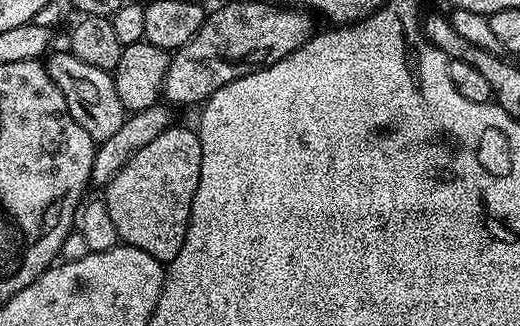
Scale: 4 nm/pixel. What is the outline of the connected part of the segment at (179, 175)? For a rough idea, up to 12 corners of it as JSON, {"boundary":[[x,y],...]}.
{"boundary":[[193,129],[135,152],[102,193],[120,240],[158,261],[186,238]]}

